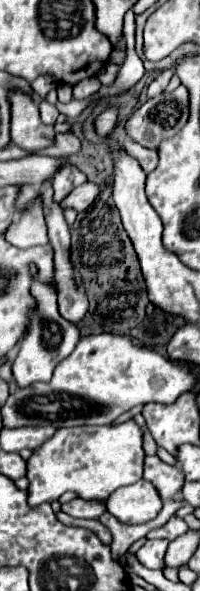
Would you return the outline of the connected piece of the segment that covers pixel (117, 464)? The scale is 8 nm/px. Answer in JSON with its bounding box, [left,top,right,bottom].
[26,420,144,506]

